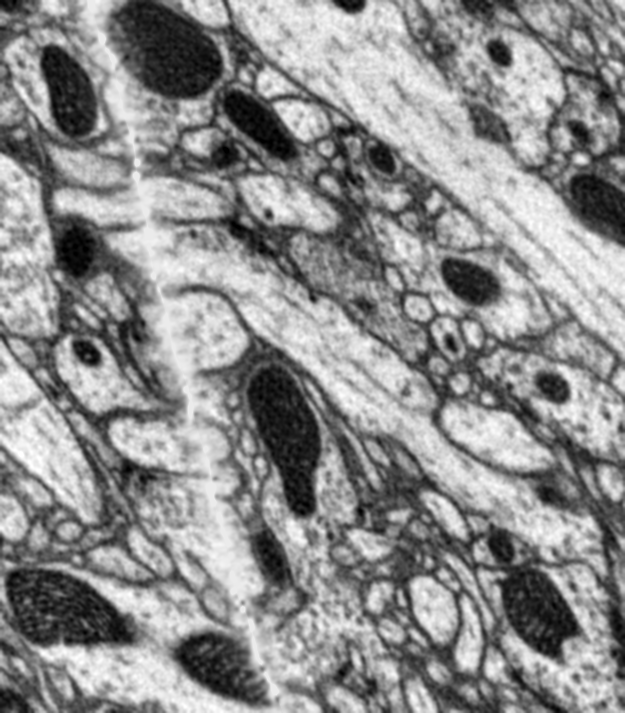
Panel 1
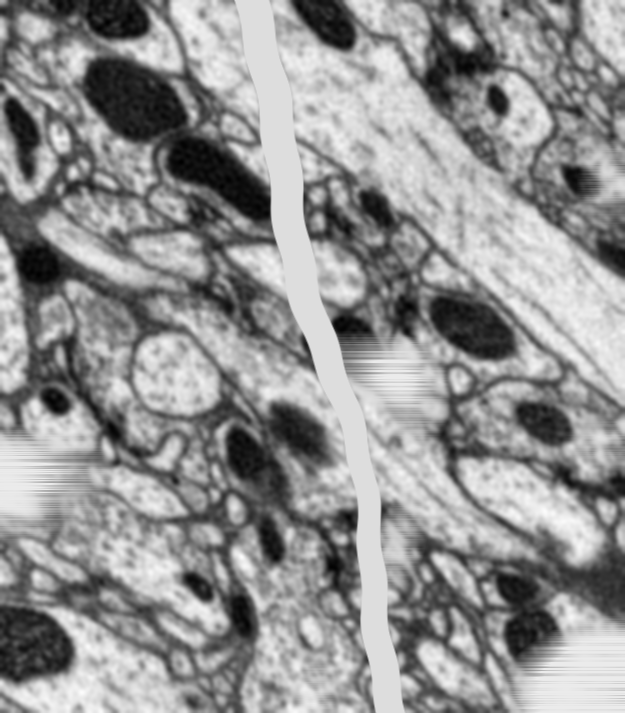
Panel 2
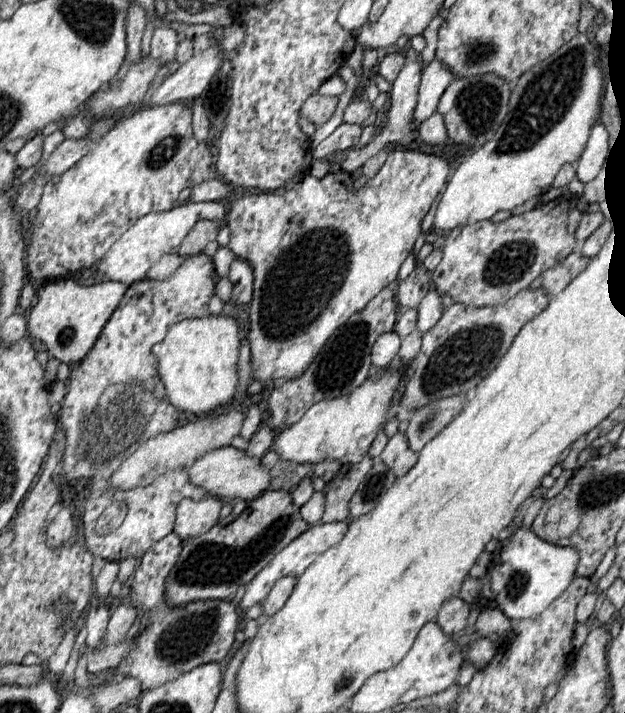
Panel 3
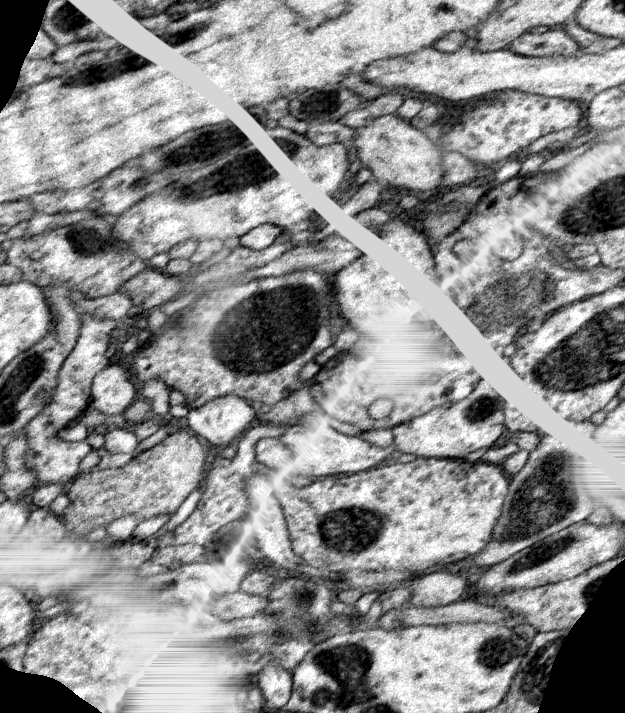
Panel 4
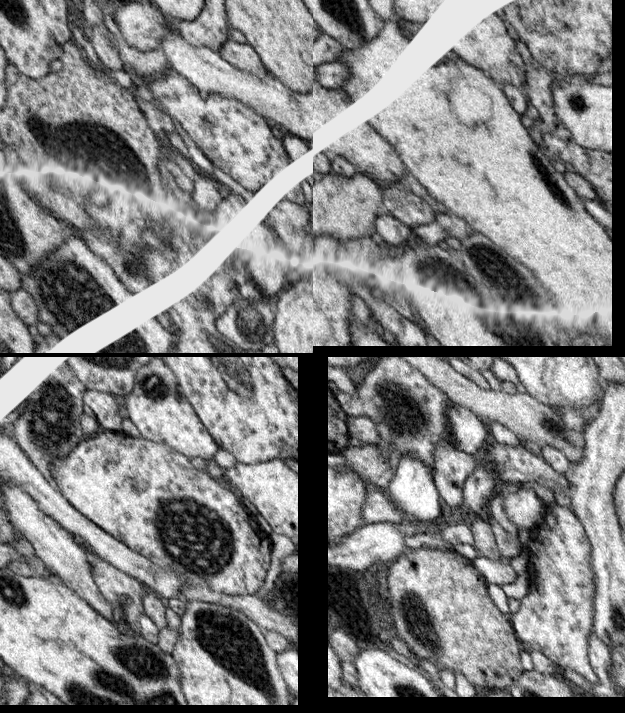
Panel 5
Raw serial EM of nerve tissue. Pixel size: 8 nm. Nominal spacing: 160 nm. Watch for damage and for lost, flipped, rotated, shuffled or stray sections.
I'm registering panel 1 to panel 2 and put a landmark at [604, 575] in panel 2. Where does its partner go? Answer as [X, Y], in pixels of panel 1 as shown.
[609, 541]

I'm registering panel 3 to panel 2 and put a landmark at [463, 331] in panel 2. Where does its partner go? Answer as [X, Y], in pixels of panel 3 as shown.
[441, 367]

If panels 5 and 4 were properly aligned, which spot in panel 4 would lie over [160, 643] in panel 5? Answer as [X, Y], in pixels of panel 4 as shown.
[346, 638]

